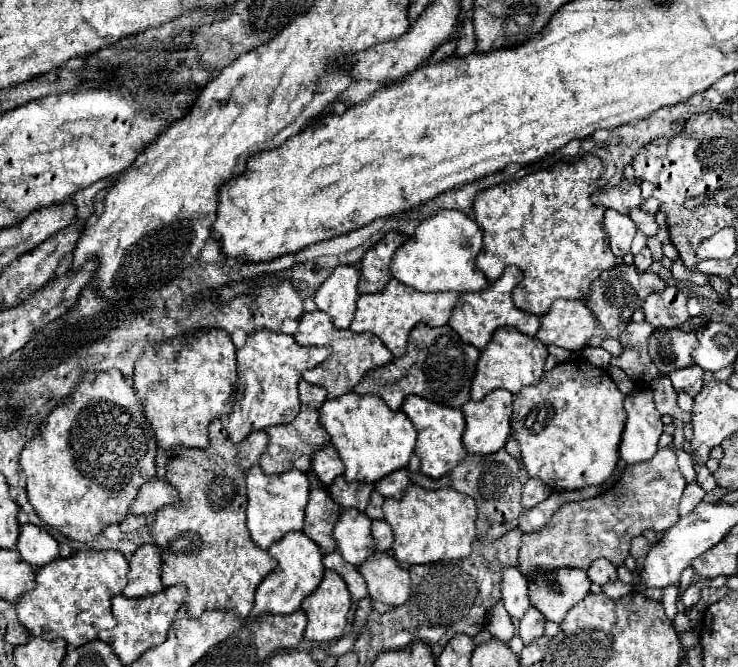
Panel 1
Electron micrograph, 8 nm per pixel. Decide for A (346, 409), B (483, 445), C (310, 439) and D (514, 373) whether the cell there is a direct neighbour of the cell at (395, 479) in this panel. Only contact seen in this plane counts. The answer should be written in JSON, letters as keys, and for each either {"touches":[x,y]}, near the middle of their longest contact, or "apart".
{"A":{"touches":[389,474]},"B":"apart","C":"apart","D":"apart"}

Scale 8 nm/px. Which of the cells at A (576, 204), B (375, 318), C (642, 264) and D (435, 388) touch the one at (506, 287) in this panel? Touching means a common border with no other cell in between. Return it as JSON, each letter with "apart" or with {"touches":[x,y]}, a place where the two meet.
{"A":{"touches":[515,286]},"B":{"touches":[453,308]},"C":"apart","D":{"touches":[463,338]}}

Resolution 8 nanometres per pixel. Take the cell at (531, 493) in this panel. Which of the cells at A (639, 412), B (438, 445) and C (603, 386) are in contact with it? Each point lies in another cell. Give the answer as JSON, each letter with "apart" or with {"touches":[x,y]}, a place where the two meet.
{"A":"apart","B":"apart","C":{"touches":[542,481]}}

